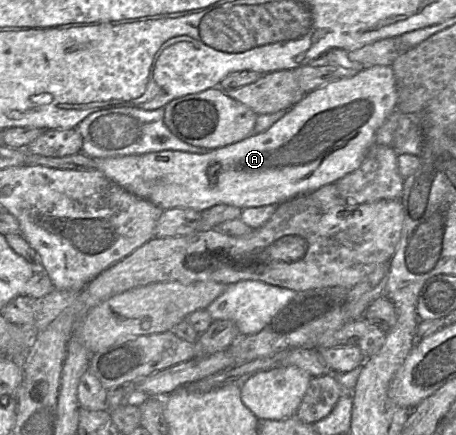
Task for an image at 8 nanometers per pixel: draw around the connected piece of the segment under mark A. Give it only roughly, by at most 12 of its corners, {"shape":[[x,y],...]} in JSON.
{"shape":[[376,65],[207,153],[93,159],[162,210],[279,205],[359,168],[396,108]]}

